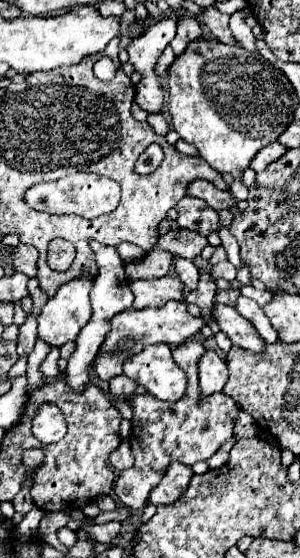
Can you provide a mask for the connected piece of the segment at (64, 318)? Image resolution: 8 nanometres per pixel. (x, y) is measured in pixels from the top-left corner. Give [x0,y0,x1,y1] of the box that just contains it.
[37,273,93,347]

